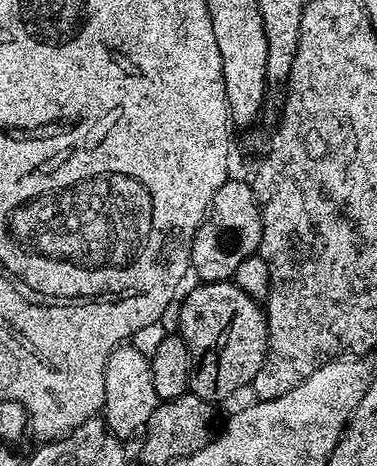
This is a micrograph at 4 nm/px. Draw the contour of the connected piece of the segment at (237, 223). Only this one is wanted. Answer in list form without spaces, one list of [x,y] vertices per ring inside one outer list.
[[[230,179],[215,191],[215,199],[211,199],[209,210],[205,212],[203,223],[198,227],[191,247],[189,264],[192,272],[197,272],[196,280],[227,281],[232,279],[235,271],[239,271],[239,263],[243,259],[254,256],[261,247],[261,207],[257,196],[253,194],[253,186],[248,180]]]

